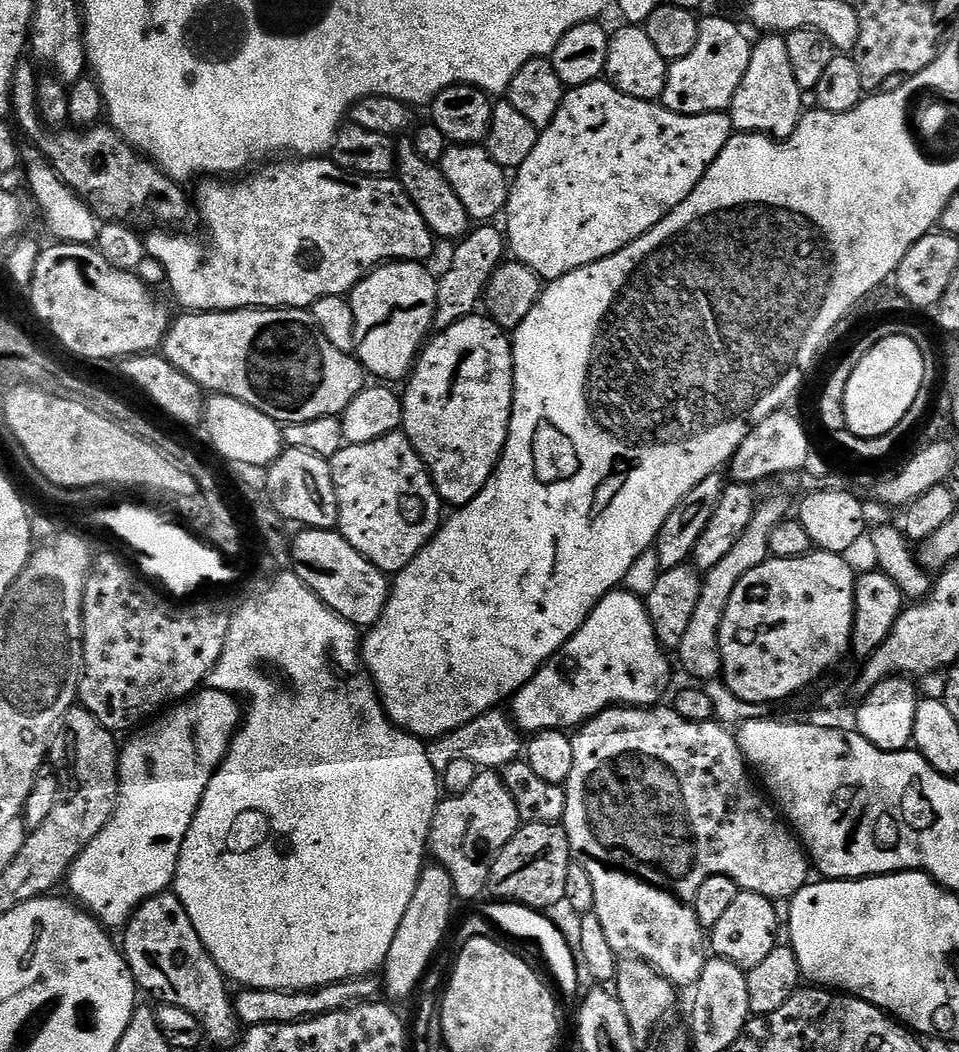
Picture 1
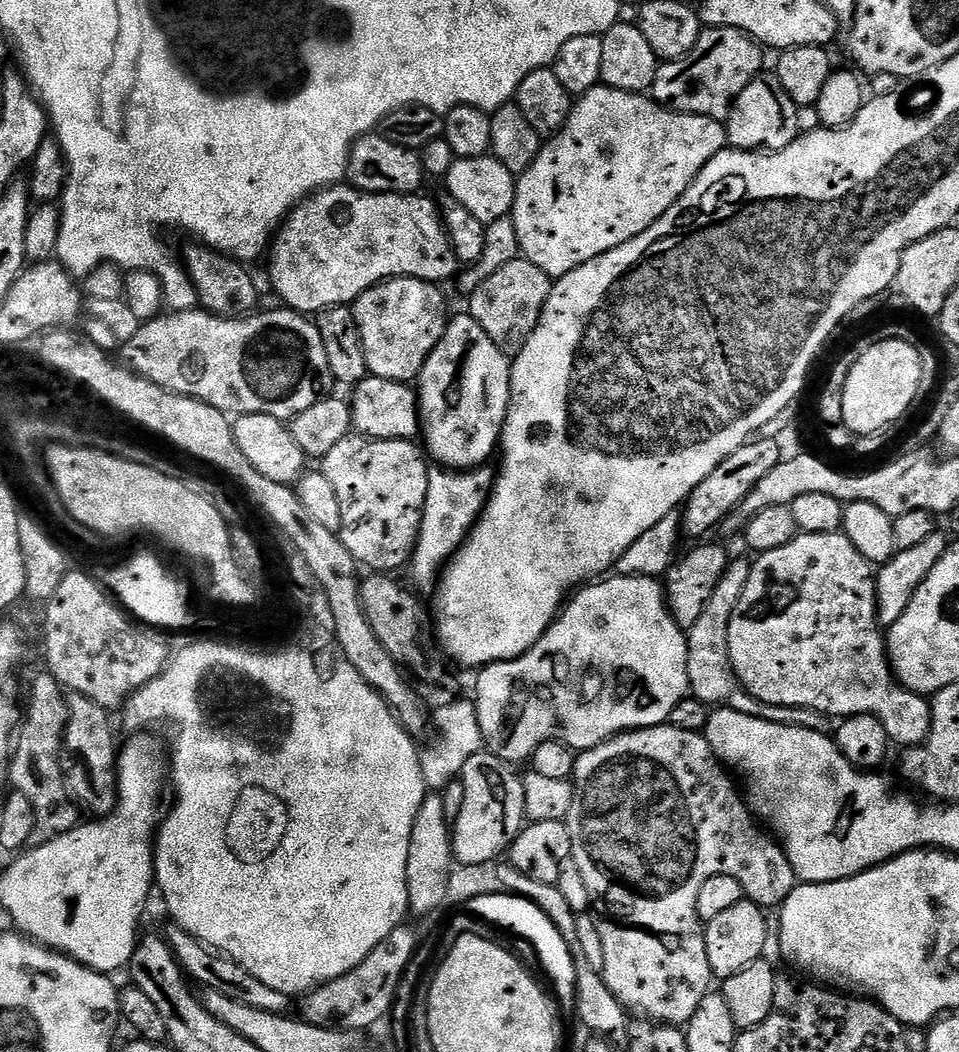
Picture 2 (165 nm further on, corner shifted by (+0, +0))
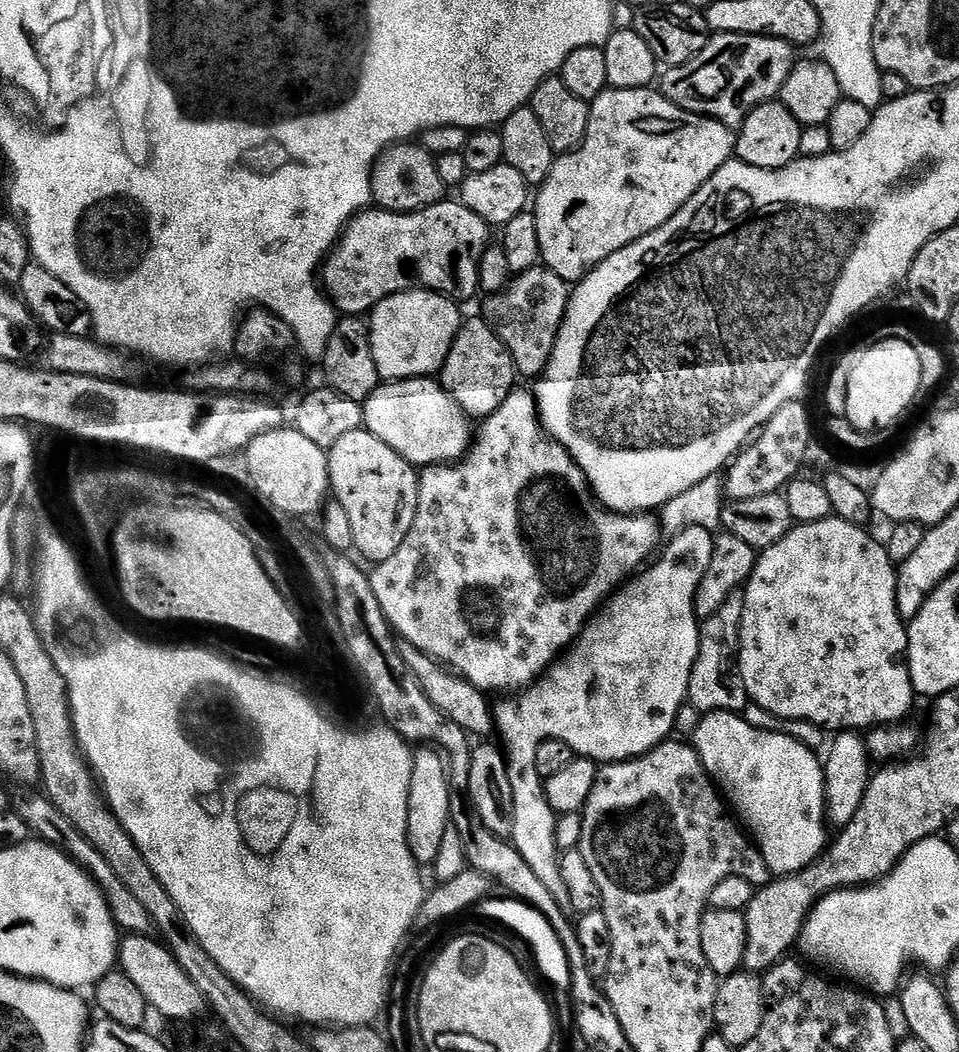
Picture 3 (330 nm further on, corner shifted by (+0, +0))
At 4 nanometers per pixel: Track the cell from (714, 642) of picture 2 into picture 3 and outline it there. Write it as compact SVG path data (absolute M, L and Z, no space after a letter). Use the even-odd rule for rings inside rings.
M738 591L730 594L726 602L722 602L722 608L718 614L710 614L700 625L700 645L698 646L698 658L692 667L690 682L688 683L687 703L692 704L701 714L709 712L735 712L743 713L744 708L750 703L748 691L745 690L743 682L738 675L737 656L740 646L740 623L744 613L744 593Z

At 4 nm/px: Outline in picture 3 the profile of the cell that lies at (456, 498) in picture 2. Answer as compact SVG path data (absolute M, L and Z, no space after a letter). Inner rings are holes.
M513 387L506 402L502 402L494 414L483 417L481 424L484 425L475 429L474 439L463 458L450 464L430 464L419 473L418 510L414 514L414 526L410 526L410 534L402 538L402 546L398 546L386 562L375 565L370 572L374 598L378 598L378 606L382 606L382 614L393 633L404 644L414 645L431 660L452 669L457 676L468 680L485 694L515 694L543 675L561 653L572 647L584 625L596 615L602 601L611 597L645 563L643 560L652 551L657 551L656 543L662 537L660 522L655 515L612 512L592 495L583 470L570 458L567 450L540 427L535 391L531 387L520 387Z

